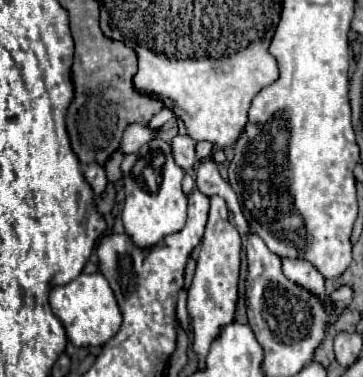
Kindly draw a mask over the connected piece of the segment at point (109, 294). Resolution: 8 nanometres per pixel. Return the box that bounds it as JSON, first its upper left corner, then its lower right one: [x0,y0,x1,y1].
[50,272,122,346]

